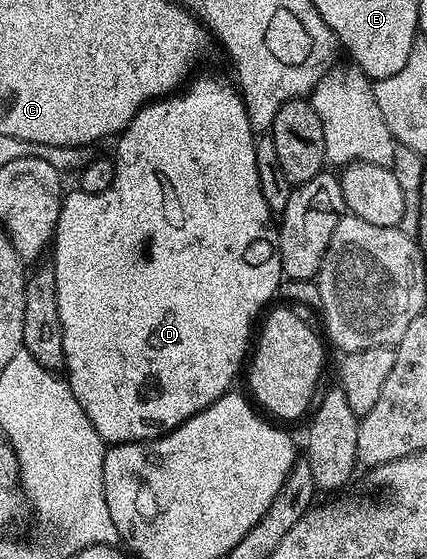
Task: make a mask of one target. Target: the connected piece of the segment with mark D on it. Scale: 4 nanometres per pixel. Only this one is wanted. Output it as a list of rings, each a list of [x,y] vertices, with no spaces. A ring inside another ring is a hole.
[[[203,74],[200,78],[195,76],[178,92],[142,106],[126,130],[118,135],[119,147],[113,153],[115,175],[111,187],[100,194],[68,193],[59,213],[53,239],[53,265],[57,284],[57,308],[61,312],[61,328],[65,340],[65,377],[73,396],[77,396],[77,404],[85,408],[85,416],[89,416],[93,428],[97,428],[104,443],[146,442],[162,438],[164,434],[185,424],[185,420],[189,420],[197,412],[209,408],[209,404],[216,402],[221,395],[228,393],[232,389],[231,381],[239,374],[239,365],[242,362],[244,365],[248,357],[253,327],[261,311],[268,305],[266,302],[271,297],[276,297],[283,278],[277,230],[272,225],[273,215],[258,186],[257,159],[254,156],[257,134],[249,124],[242,93],[228,82],[215,74]]]

